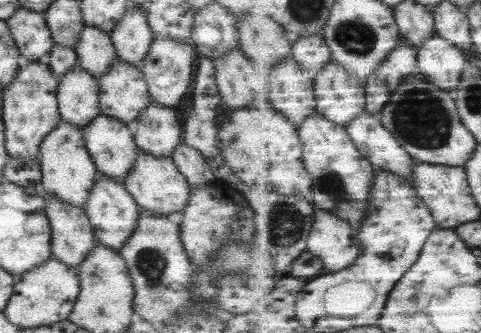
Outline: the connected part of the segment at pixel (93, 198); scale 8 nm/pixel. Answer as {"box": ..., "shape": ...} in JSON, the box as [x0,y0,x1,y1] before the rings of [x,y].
{"box":[84,172,141,251],"shape":[[[100,172],[89,192],[84,210],[92,225],[94,239],[115,251],[121,250],[134,233],[141,212],[141,208],[125,189],[123,182],[115,181],[108,174]]]}

